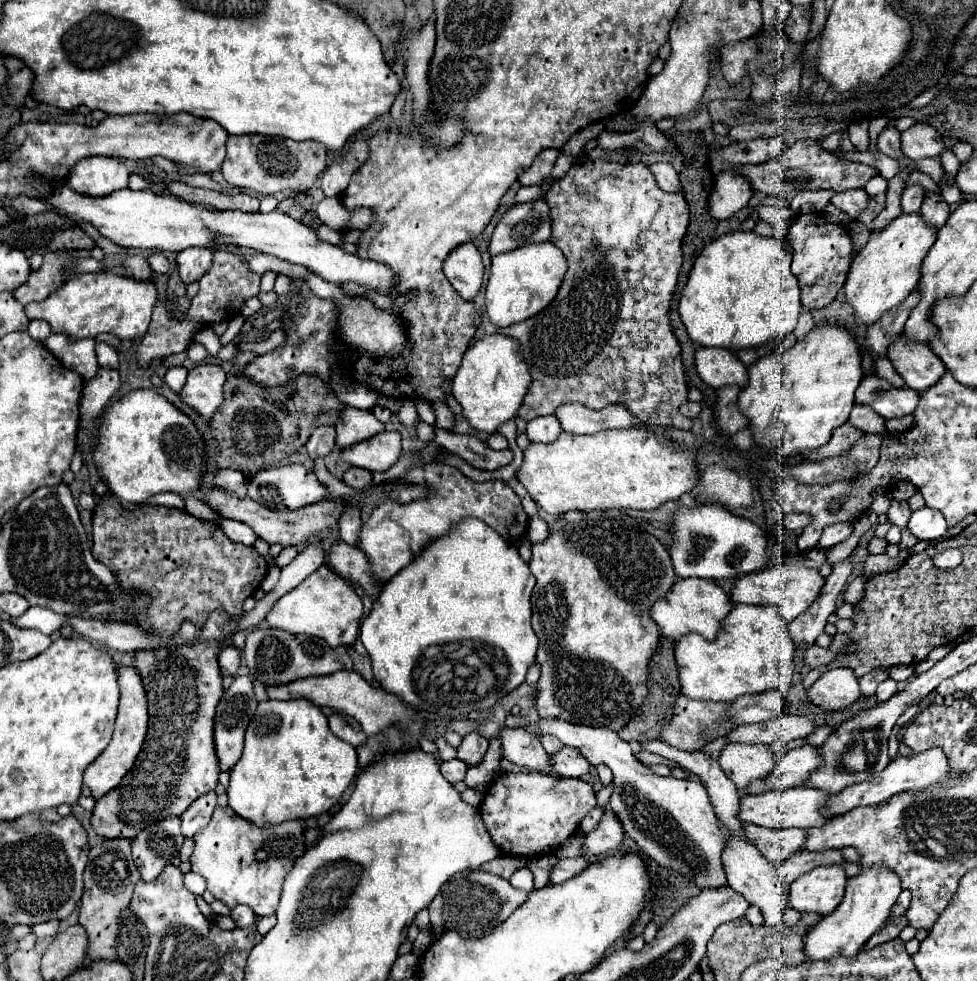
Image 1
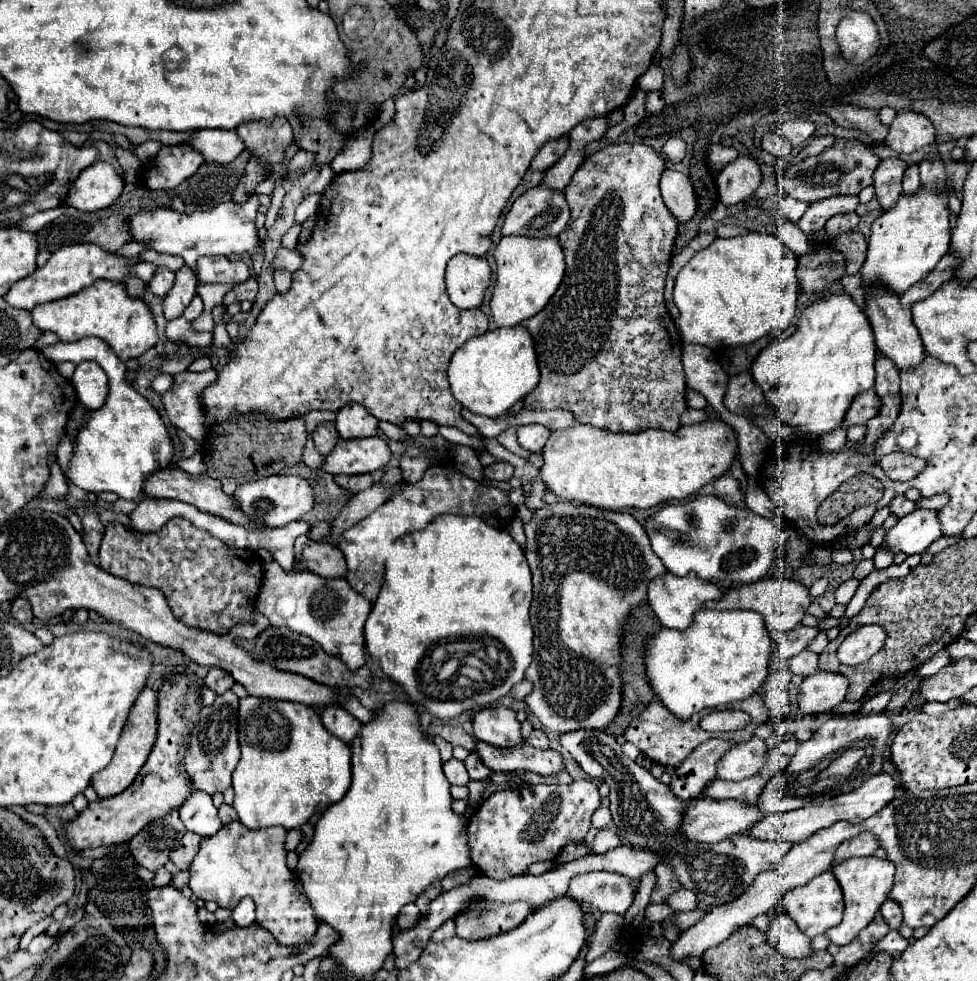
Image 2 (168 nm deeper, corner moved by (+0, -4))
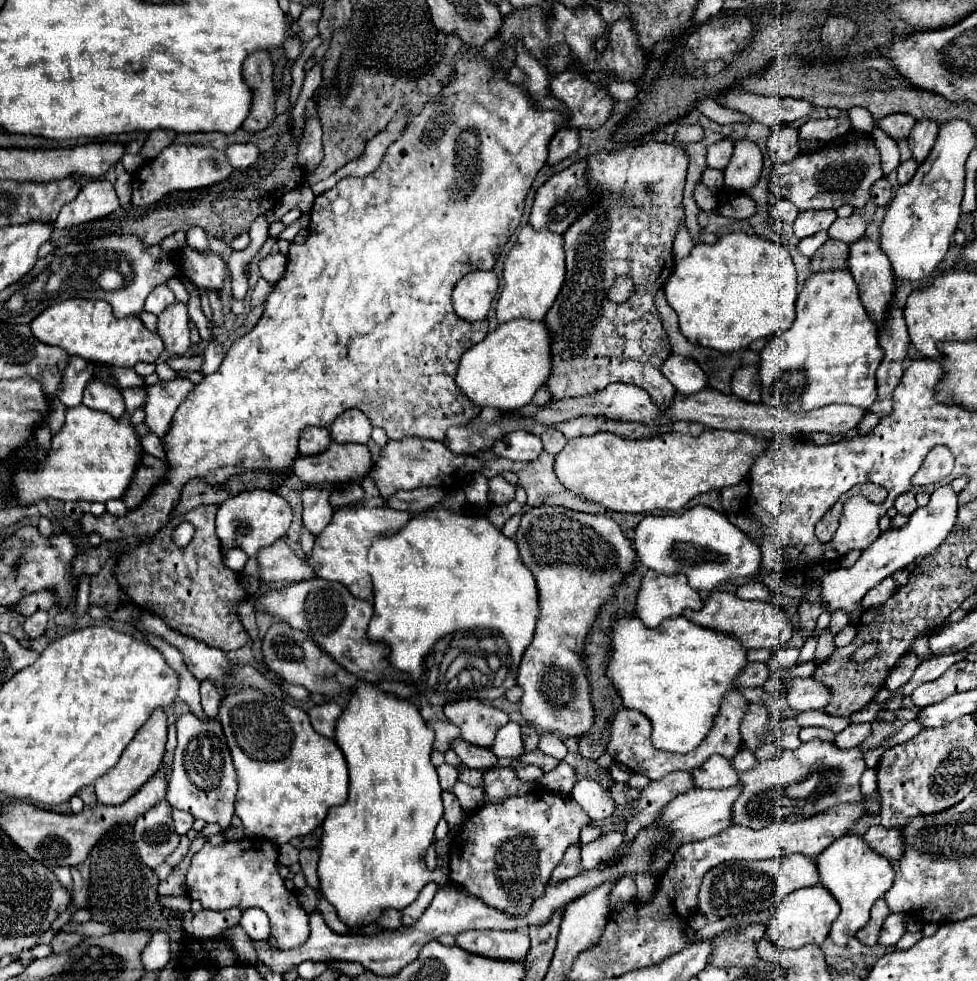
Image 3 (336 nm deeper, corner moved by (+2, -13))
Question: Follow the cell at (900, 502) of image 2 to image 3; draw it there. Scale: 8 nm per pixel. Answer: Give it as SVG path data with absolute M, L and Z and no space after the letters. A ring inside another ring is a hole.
M903 493L895 499L895 509L897 513L901 515L911 515L915 509L917 509L917 503L915 503L915 495L913 493Z

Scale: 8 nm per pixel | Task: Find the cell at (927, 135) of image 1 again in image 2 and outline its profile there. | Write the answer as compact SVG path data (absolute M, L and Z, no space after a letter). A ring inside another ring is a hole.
M911 110L897 112L893 124L889 126L885 144L887 148L903 154L929 148L935 144L935 128L923 114Z

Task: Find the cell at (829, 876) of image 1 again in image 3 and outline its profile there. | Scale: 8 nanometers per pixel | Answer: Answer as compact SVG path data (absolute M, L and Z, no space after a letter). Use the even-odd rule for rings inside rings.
M803 887L793 893L789 893L777 907L777 911L769 919L769 939L779 947L779 949L797 949L803 945L821 945L831 929L831 923L839 915L839 903L835 897L823 887Z

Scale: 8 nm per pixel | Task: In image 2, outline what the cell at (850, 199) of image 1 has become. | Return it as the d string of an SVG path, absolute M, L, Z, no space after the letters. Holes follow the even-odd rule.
M831 196L827 200L819 200L815 204L809 204L807 212L799 218L797 226L805 232L817 232L825 226L825 222L839 214L839 212L853 212L859 206L859 198L857 196Z

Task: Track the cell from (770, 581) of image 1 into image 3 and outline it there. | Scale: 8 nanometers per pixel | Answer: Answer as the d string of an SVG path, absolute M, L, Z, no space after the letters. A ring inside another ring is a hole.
M715 591L705 599L705 607L701 611L691 611L685 609L683 617L687 617L689 621L709 627L709 629L717 629L723 633L733 633L737 635L743 645L747 649L757 649L757 647L765 647L765 649L781 649L783 645L787 645L787 641L793 635L793 625L787 619L787 615L777 609L773 603L765 603L765 601L745 601L739 599L735 593L725 593L725 591Z

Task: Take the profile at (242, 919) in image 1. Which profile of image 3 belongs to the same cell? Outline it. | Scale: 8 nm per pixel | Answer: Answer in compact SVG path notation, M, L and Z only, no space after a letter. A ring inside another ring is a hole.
M257 907L245 909L243 915L241 915L239 925L247 933L247 937L253 939L253 941L269 937L269 917L265 915L263 909L257 909Z

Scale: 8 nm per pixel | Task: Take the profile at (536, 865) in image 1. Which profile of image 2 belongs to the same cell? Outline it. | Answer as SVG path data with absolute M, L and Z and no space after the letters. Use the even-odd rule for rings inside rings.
M527 902L491 904L491 906L471 904L471 910L455 918L457 936L465 940L491 938L517 928L529 914L531 906Z

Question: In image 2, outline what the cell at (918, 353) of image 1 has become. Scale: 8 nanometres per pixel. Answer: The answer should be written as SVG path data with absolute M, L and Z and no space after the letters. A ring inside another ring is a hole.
M865 292L865 314L875 332L877 348L887 358L891 358L901 370L913 368L925 358L925 348L911 320L911 312L899 304L899 296L887 296L887 292Z

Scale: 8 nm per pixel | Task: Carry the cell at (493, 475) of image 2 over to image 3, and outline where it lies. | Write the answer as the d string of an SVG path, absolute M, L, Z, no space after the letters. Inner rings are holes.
M495 475L489 479L489 503L505 505L513 501L513 495L515 495L515 485L507 483L501 475Z

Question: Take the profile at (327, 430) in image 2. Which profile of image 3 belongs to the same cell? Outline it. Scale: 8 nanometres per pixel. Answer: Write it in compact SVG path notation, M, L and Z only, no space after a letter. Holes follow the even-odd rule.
M307 427L301 431L299 439L299 455L317 455L327 451L331 445L331 433L325 427Z

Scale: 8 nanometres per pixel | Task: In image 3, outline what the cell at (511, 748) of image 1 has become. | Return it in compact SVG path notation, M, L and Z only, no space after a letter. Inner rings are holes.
M477 699L457 701L445 707L445 715L461 729L461 737L479 747L491 747L497 731L509 723L509 715L497 707L485 705Z

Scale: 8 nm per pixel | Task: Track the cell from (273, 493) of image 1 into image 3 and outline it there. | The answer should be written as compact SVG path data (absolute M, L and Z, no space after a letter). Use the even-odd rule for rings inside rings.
M253 489L253 491L239 493L231 497L229 501L225 501L217 511L215 525L217 525L217 537L221 539L223 549L241 547L249 557L245 565L245 575L259 579L259 571L261 571L257 563L259 549L269 547L277 539L281 539L287 533L291 521L293 521L293 509L279 493L265 491L265 489Z

